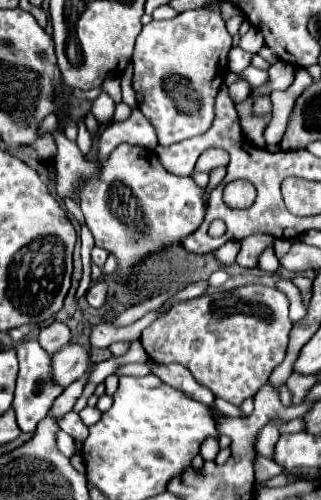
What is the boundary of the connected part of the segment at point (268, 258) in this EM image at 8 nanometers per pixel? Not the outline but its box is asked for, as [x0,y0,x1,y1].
[259,248,280,272]

